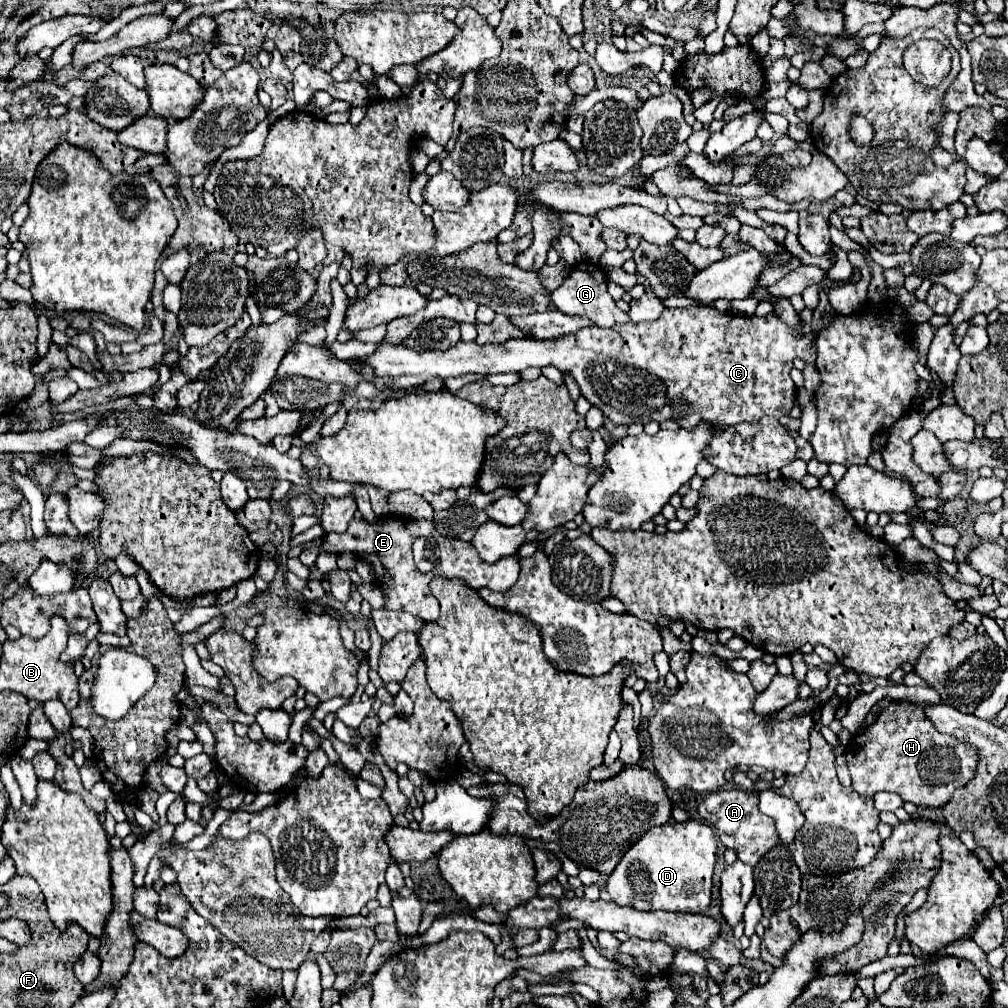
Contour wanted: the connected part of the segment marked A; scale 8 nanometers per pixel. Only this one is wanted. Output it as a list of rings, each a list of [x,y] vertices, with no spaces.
[[[730,789],[730,791],[720,791],[720,793],[710,793],[700,805],[698,805],[698,815],[710,823],[712,827],[716,827],[720,841],[724,843],[724,847],[730,847],[738,853],[738,859],[742,863],[748,865],[756,865],[760,861],[760,857],[764,853],[768,853],[774,845],[780,843],[778,831],[774,827],[774,821],[770,821],[770,817],[766,817],[764,813],[760,813],[758,809],[758,795],[750,793],[750,791],[738,791],[738,789]]]

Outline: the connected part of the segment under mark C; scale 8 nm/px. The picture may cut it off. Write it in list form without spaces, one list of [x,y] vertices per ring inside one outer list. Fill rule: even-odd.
[[[696,305],[696,307],[672,307],[672,309],[664,309],[664,313],[660,315],[660,319],[652,321],[652,323],[624,323],[624,325],[612,325],[612,327],[586,327],[580,329],[576,335],[564,335],[560,339],[552,339],[552,341],[538,341],[538,339],[512,339],[506,343],[498,343],[498,345],[478,345],[478,343],[456,343],[452,345],[448,351],[424,351],[418,353],[414,349],[406,349],[402,345],[382,345],[382,349],[378,349],[378,353],[368,355],[366,361],[368,365],[374,367],[376,371],[376,379],[374,383],[378,387],[388,385],[388,387],[396,387],[396,389],[406,389],[406,387],[414,387],[414,385],[422,385],[426,381],[430,381],[432,377],[440,377],[440,379],[450,379],[450,377],[462,377],[466,373],[478,373],[478,375],[490,375],[490,373],[518,373],[526,367],[544,367],[544,365],[554,365],[560,371],[568,371],[580,385],[580,393],[598,409],[602,409],[602,413],[606,417],[610,417],[614,423],[622,423],[622,425],[632,425],[632,423],[648,423],[648,421],[666,421],[672,419],[676,421],[680,427],[684,429],[694,429],[702,419],[710,421],[718,427],[730,427],[730,425],[738,425],[744,421],[758,421],[762,417],[784,417],[792,411],[794,403],[796,403],[796,385],[790,379],[790,369],[792,369],[792,361],[796,359],[796,355],[802,355],[802,359],[806,363],[814,363],[816,361],[816,349],[814,349],[814,341],[806,339],[806,337],[792,337],[790,329],[786,327],[784,321],[780,321],[774,313],[768,313],[766,317],[742,317],[742,315],[732,315],[732,313],[720,313],[718,309],[714,309],[712,305]]]

